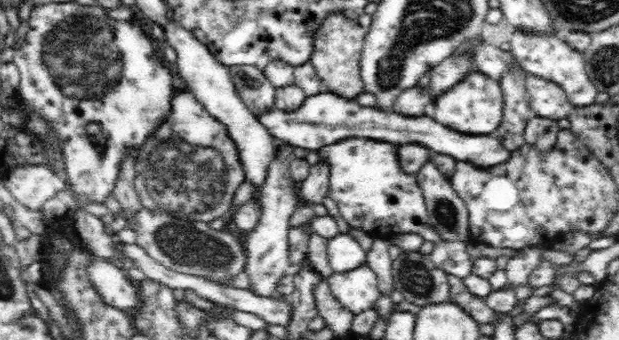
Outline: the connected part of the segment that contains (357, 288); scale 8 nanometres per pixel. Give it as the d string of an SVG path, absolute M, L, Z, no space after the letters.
M366 263L346 272L334 271L327 282L333 296L353 315L369 308L377 309L377 299L381 294L378 279Z

